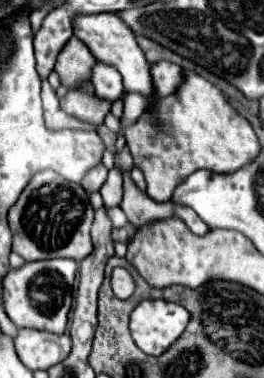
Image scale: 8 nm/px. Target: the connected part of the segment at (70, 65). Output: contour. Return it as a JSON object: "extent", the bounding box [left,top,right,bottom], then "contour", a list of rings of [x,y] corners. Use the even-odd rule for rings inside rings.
{"extent":[55,38,95,88],"contour":[[[71,38],[55,64],[55,72],[59,74],[59,80],[63,86],[73,88],[79,82],[87,82],[89,84],[89,70],[95,66],[93,62],[93,54],[89,54],[89,48],[79,42],[77,38]]]}

